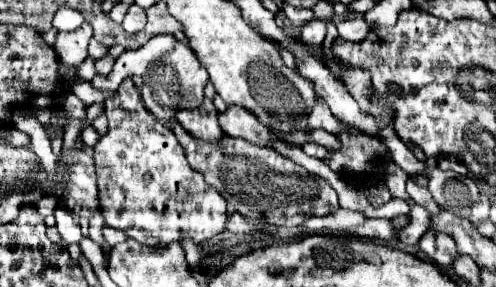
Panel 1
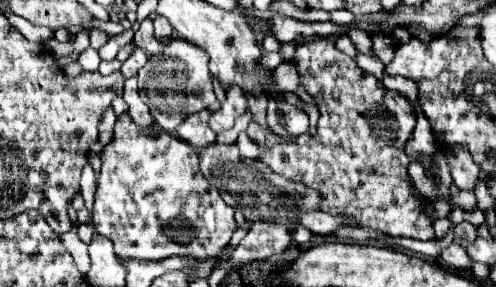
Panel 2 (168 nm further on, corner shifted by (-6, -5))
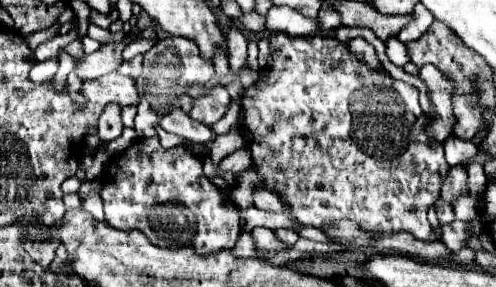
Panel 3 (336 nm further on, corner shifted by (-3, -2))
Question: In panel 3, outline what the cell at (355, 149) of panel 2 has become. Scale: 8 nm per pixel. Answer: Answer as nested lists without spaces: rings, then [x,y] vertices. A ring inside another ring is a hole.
[[[279,32],[271,34],[269,42],[273,66],[241,98],[241,122],[253,168],[237,174],[237,188],[231,192],[231,200],[237,207],[244,210],[253,206],[253,192],[269,190],[287,200],[293,216],[301,224],[327,228],[331,218],[349,218],[367,232],[409,232],[423,242],[439,240],[427,220],[427,210],[439,198],[449,164],[445,162],[441,142],[435,142],[425,132],[427,118],[417,100],[419,90],[391,76],[371,74],[363,78],[357,72],[358,60],[345,43],[334,37],[291,36]]]

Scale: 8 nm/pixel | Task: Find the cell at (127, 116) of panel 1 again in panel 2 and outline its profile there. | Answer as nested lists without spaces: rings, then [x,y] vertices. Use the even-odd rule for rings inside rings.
[[[130,115],[118,117],[114,139],[100,154],[102,166],[95,192],[94,227],[106,237],[108,223],[110,241],[122,261],[162,261],[166,257],[186,255],[198,259],[212,257],[230,243],[232,233],[238,229],[234,209],[224,203],[218,189],[200,173],[196,149],[172,133],[158,133],[160,137],[152,139],[146,135],[146,127],[138,127]],[[160,185],[172,185],[172,189]],[[166,193],[170,195],[170,203],[164,201]]]

